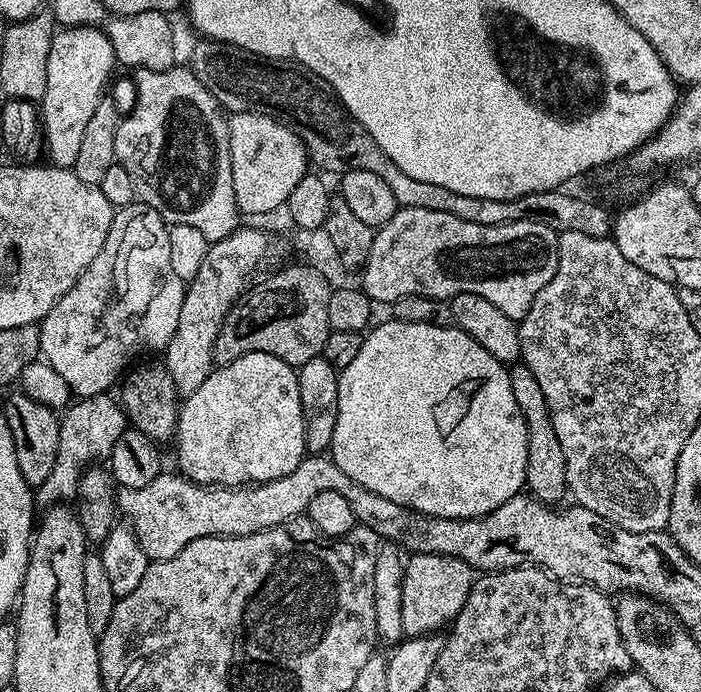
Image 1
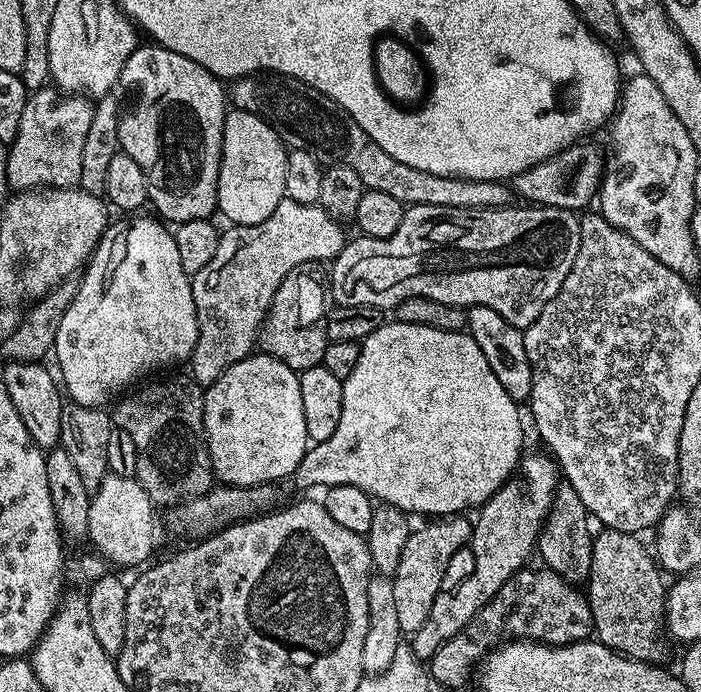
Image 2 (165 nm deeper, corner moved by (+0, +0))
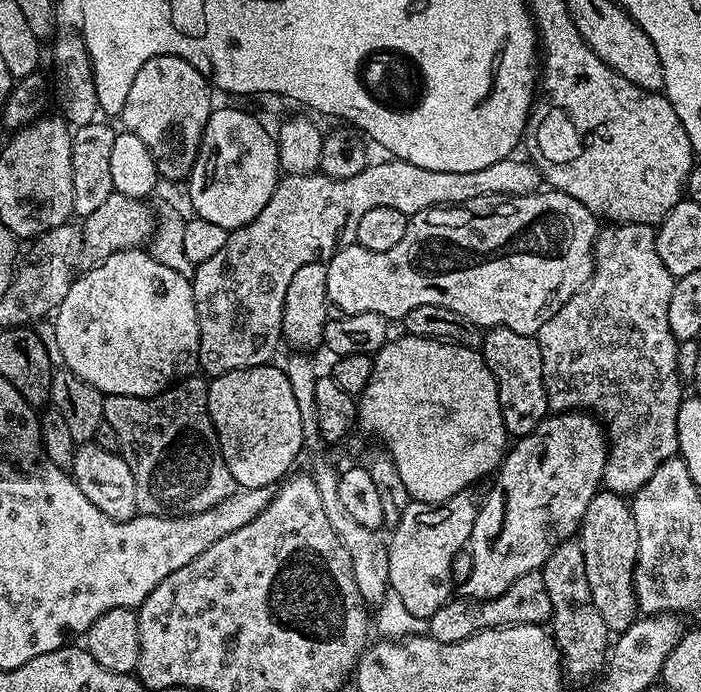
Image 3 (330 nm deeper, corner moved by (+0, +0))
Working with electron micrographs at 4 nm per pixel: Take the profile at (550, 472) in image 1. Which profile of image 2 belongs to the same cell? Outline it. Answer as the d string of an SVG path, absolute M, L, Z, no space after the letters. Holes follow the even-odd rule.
M567 482L557 484L552 509L544 519L543 528L540 529L538 556L544 559L541 560L543 567L549 572L558 573L569 584L583 585L590 574L592 561L594 528L591 526L593 527L586 506L582 506L582 498L578 498L574 486Z

